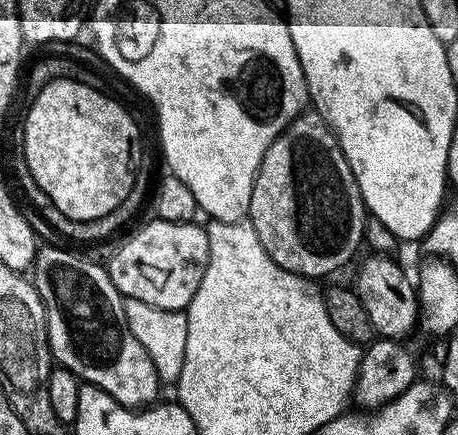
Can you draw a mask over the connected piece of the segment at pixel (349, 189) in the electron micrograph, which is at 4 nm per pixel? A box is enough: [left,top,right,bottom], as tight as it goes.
[248,110,368,278]

